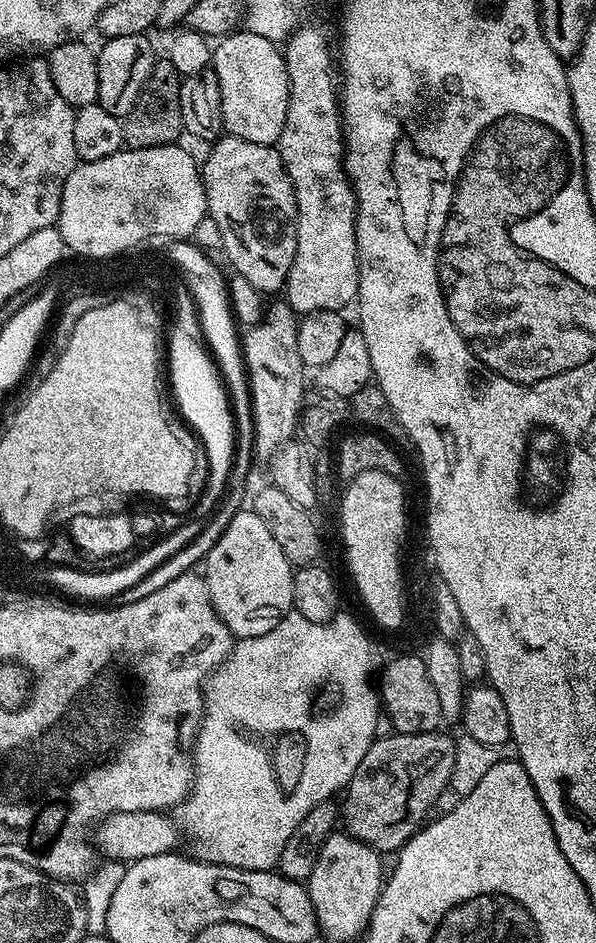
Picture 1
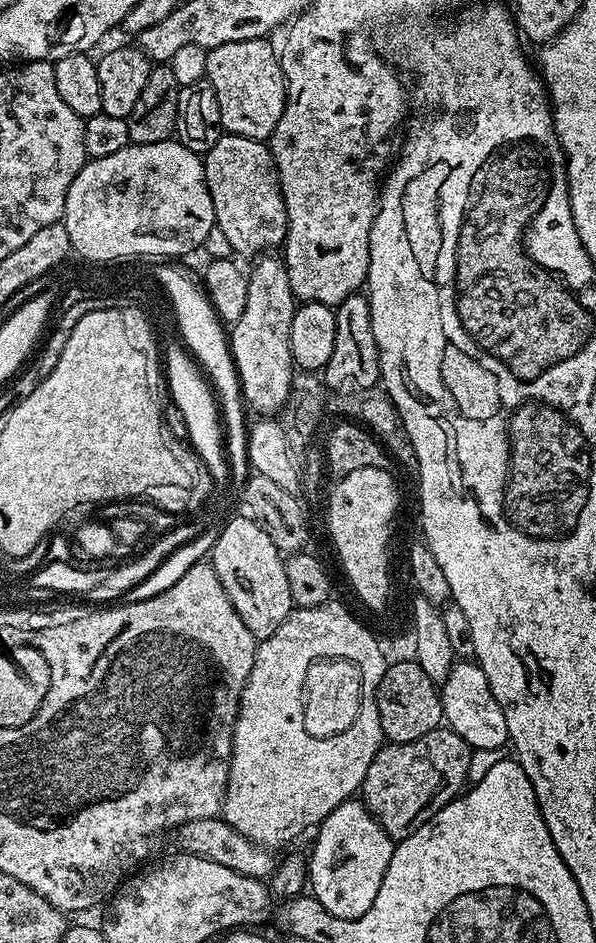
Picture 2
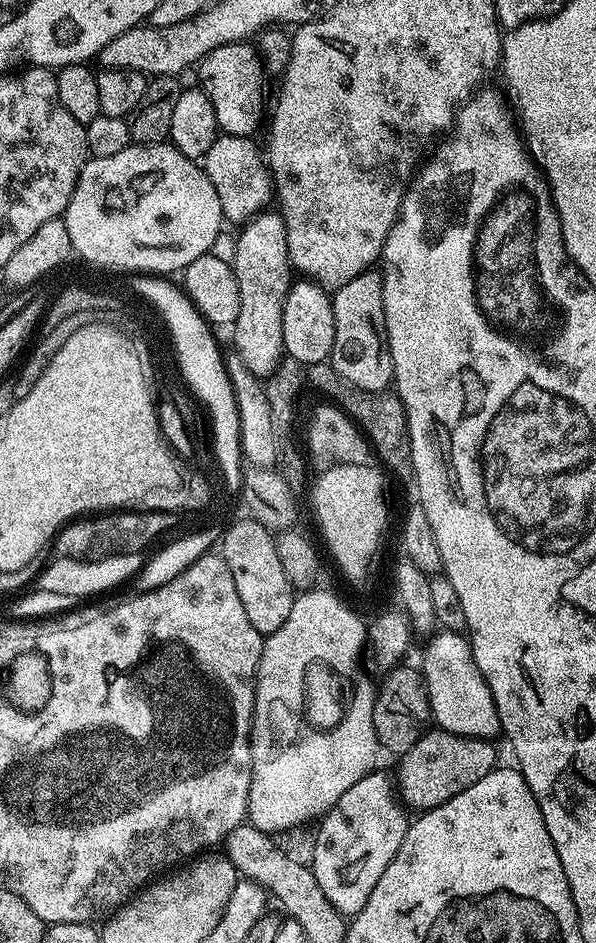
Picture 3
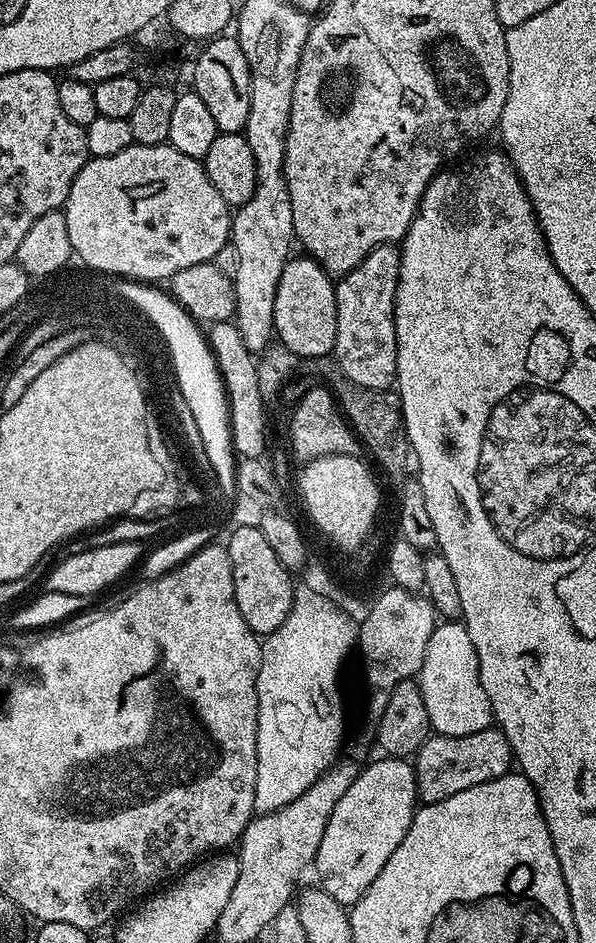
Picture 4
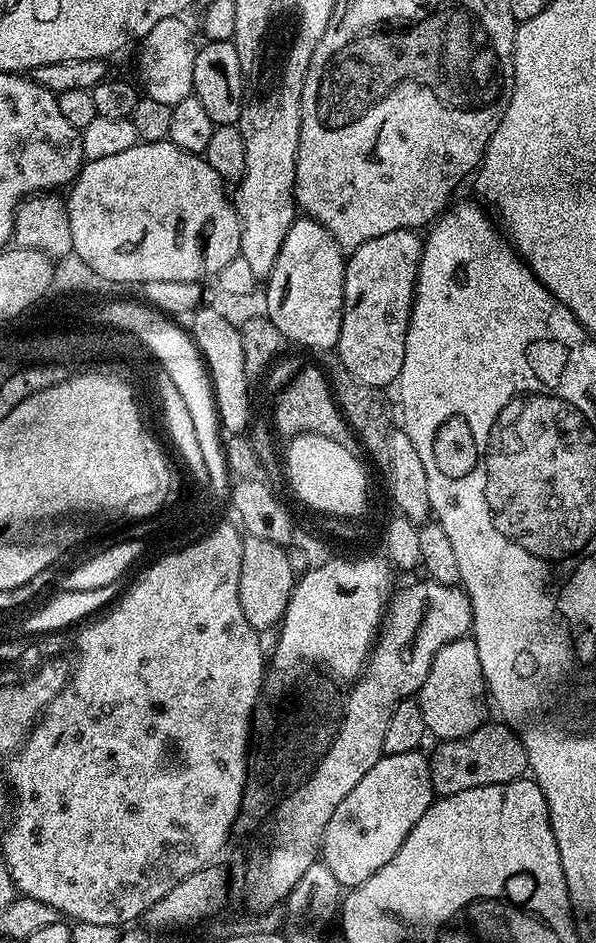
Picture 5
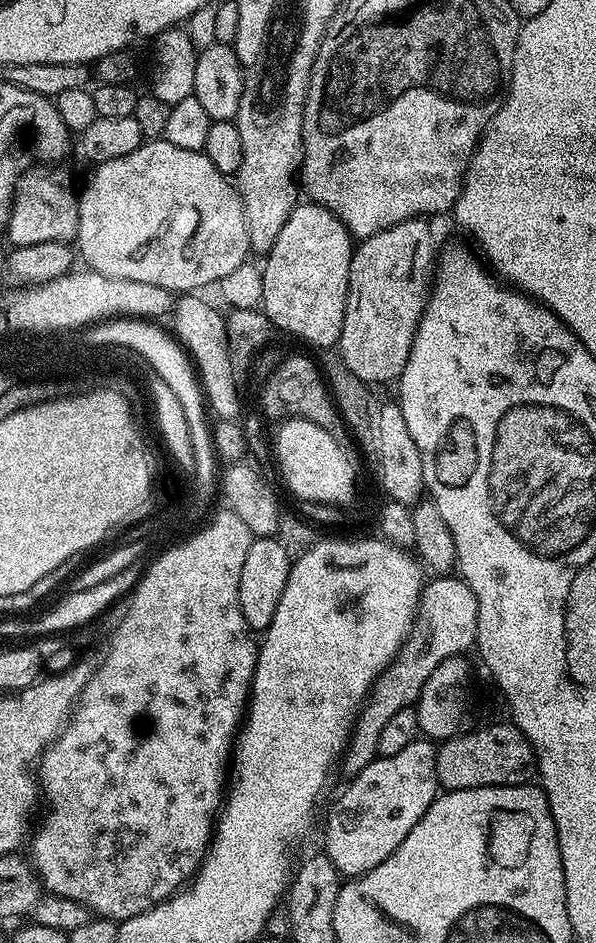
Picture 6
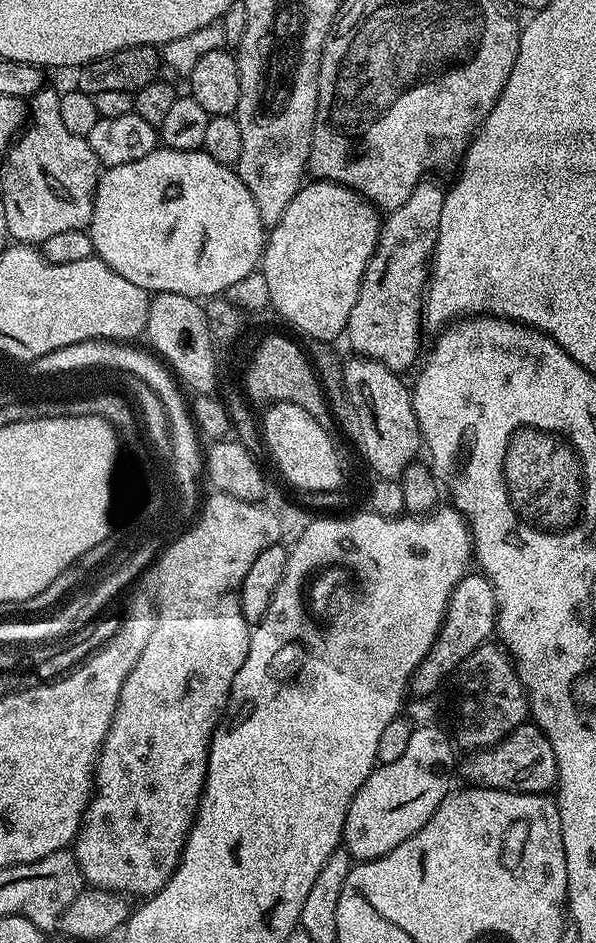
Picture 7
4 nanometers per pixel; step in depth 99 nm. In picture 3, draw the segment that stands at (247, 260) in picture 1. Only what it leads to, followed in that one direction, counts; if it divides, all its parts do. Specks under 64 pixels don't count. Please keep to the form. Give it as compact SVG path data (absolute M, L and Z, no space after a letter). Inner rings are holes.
M227 134L217 135L214 146L204 156L202 167L204 172L210 178L214 190L218 193L218 202L222 202L222 214L229 225L243 225L255 216L269 207L268 203L274 200L274 185L272 182L272 173L268 171L268 162L265 153L256 145L255 139L246 136L230 136Z

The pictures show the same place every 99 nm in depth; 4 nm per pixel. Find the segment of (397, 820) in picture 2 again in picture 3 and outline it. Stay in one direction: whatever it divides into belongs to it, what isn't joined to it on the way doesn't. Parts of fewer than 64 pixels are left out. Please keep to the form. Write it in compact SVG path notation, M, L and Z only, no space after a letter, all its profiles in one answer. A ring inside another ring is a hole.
M443 730L425 731L420 740L399 757L399 799L409 809L427 810L454 798L454 794L462 794L462 790L474 786L474 782L486 778L486 774L497 767L494 745L492 740L479 740L473 736L456 736L453 732Z

